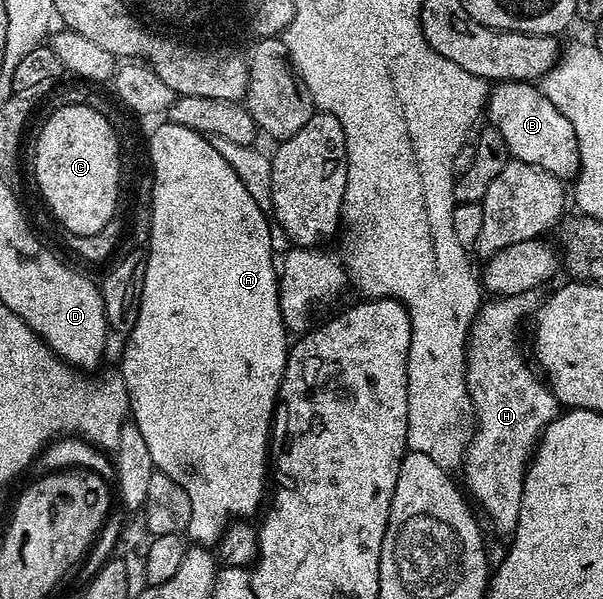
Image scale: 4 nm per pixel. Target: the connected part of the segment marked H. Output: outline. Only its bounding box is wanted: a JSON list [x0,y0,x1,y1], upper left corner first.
[460,291,560,534]

